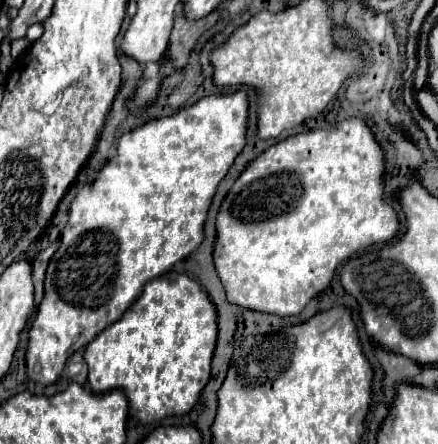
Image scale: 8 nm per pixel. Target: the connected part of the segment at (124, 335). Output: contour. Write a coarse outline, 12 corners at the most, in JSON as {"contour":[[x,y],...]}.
{"contour":[[175,273],[85,349],[89,387],[129,417],[187,415],[217,313]]}

